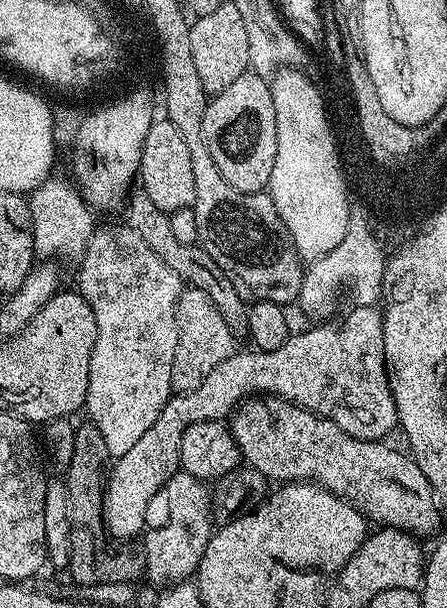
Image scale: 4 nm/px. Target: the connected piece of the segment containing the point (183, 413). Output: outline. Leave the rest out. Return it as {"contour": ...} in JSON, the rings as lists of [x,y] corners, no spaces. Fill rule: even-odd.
{"contour":[[[377,305],[359,306],[346,314],[342,323],[326,322],[323,326],[314,326],[311,330],[291,333],[290,338],[275,350],[239,349],[228,360],[216,364],[208,376],[200,384],[200,388],[192,388],[187,394],[174,394],[156,416],[156,424],[132,444],[124,456],[113,463],[106,480],[106,495],[102,505],[102,520],[106,529],[118,540],[134,540],[147,529],[146,513],[148,500],[160,492],[160,488],[180,470],[180,440],[182,433],[192,424],[204,420],[222,420],[234,413],[234,408],[248,398],[255,396],[273,396],[286,402],[295,402],[306,410],[311,410],[321,418],[330,418],[332,424],[344,428],[353,438],[382,440],[390,429],[398,426],[398,413],[394,397],[390,391],[390,381],[386,375],[384,360],[384,324],[382,312]]]}

